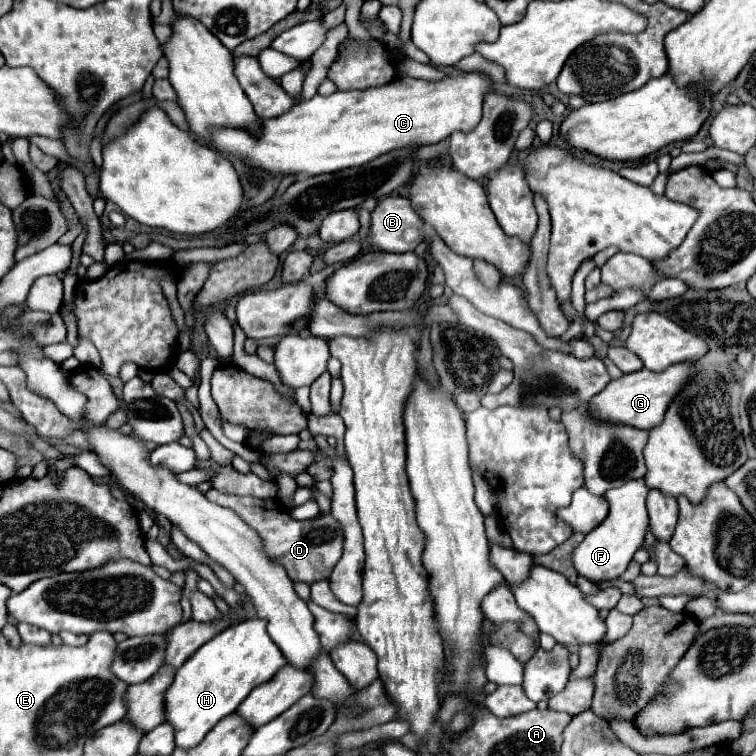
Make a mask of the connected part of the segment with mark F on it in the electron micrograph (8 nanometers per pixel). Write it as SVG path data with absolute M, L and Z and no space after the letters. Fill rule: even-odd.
M643 478L631 480L623 484L621 488L613 488L605 492L605 498L609 502L609 514L607 518L595 526L585 540L573 550L573 564L575 570L593 580L593 582L603 582L603 580L613 580L619 578L629 562L633 560L633 554L643 546L649 522L647 522L647 508L645 508L645 498L647 498L647 484Z

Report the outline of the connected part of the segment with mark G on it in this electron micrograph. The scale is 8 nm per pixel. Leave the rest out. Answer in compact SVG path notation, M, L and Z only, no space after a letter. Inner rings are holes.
M697 360L673 364L673 366L669 366L665 372L651 372L651 370L643 368L643 370L625 374L625 376L621 376L619 380L611 380L603 392L599 392L597 396L593 396L593 400L589 400L587 410L589 410L591 416L597 416L599 420L611 420L611 422L617 422L617 424L623 422L623 424L633 424L635 428L651 430L651 428L655 428L655 426L659 426L659 424L663 422L663 416L665 416L669 404L673 402L673 398L689 384L689 380L691 380L689 376L693 376L693 364L697 364Z

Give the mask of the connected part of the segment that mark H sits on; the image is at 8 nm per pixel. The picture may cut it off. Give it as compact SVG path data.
M251 618L229 626L203 644L181 668L165 694L165 720L175 728L177 748L197 746L207 732L225 716L233 714L249 692L271 680L287 658L267 634L263 618Z

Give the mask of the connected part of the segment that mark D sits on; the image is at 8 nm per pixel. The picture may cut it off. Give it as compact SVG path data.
M217 490L205 492L207 500L213 500L219 506L233 510L241 520L245 520L261 538L263 552L275 562L281 564L293 582L307 582L313 584L317 580L329 578L335 564L343 554L343 532L337 526L337 520L331 516L317 516L313 520L293 520L285 508L273 504L273 498L257 500L251 496L229 496Z

